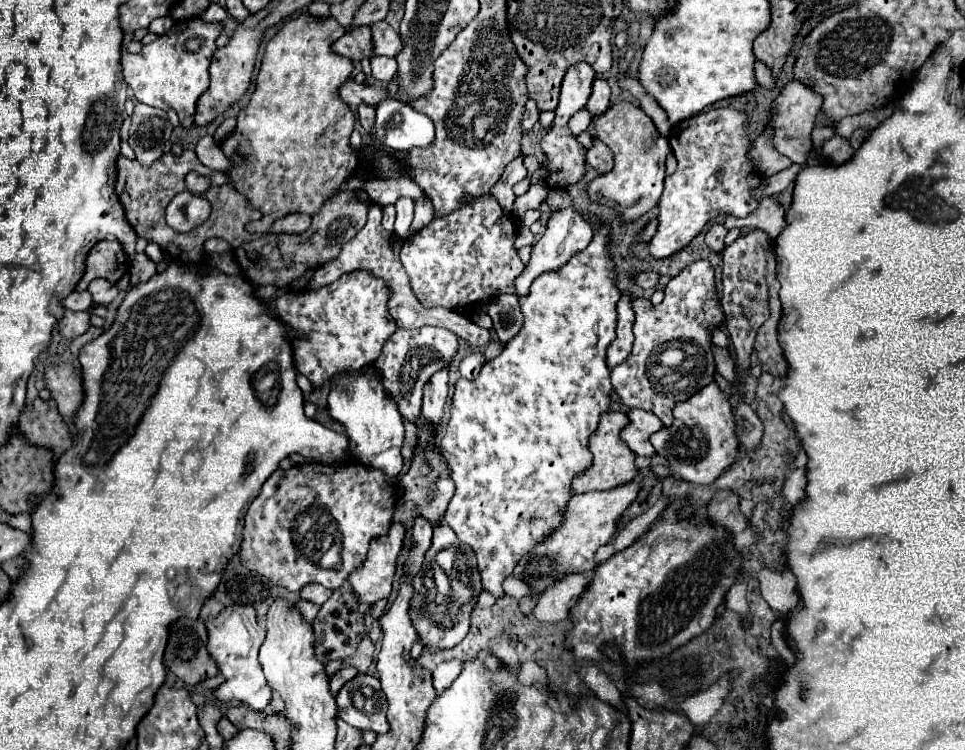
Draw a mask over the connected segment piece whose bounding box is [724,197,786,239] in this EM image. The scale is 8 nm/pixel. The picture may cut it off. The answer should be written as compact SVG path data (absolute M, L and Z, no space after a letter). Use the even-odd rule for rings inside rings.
M764 197L758 205L758 209L754 213L750 213L744 219L738 217L726 217L724 221L726 229L732 227L754 227L754 229L764 229L766 233L770 233L772 239L776 239L780 235L780 231L786 227L784 221L784 207L780 205L780 201L776 197Z

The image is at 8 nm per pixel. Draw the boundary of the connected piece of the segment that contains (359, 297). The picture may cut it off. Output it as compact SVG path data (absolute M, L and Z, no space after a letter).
M370 271L344 273L340 279L336 279L330 285L324 285L322 289L310 289L310 291L300 291L300 293L290 291L290 293L284 293L282 297L278 297L278 301L276 301L278 317L286 325L290 325L294 331L300 331L308 337L294 345L296 371L300 375L304 375L314 387L322 387L336 373L360 371L362 367L374 363L382 351L384 341L396 331L396 323L388 313L388 299L390 299L388 285Z

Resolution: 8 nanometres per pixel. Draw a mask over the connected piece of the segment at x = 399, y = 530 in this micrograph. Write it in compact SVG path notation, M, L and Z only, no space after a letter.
M392 523L388 535L372 541L364 565L348 579L352 591L360 597L360 603L372 605L378 599L386 599L390 595L404 535L404 525Z

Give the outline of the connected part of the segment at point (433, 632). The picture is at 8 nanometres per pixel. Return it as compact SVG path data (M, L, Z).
M410 607L412 623L420 635L420 641L432 649L446 649L460 643L470 629L472 609L460 609L456 623L450 629L442 629L432 621L432 613L422 607Z

